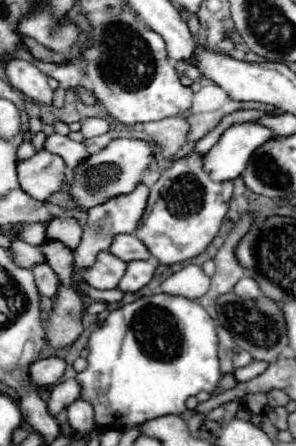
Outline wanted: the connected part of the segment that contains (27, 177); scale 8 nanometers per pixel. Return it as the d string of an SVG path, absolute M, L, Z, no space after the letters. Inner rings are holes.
M42 149L26 161L18 163L18 179L30 197L46 201L66 183L66 163L62 157Z

